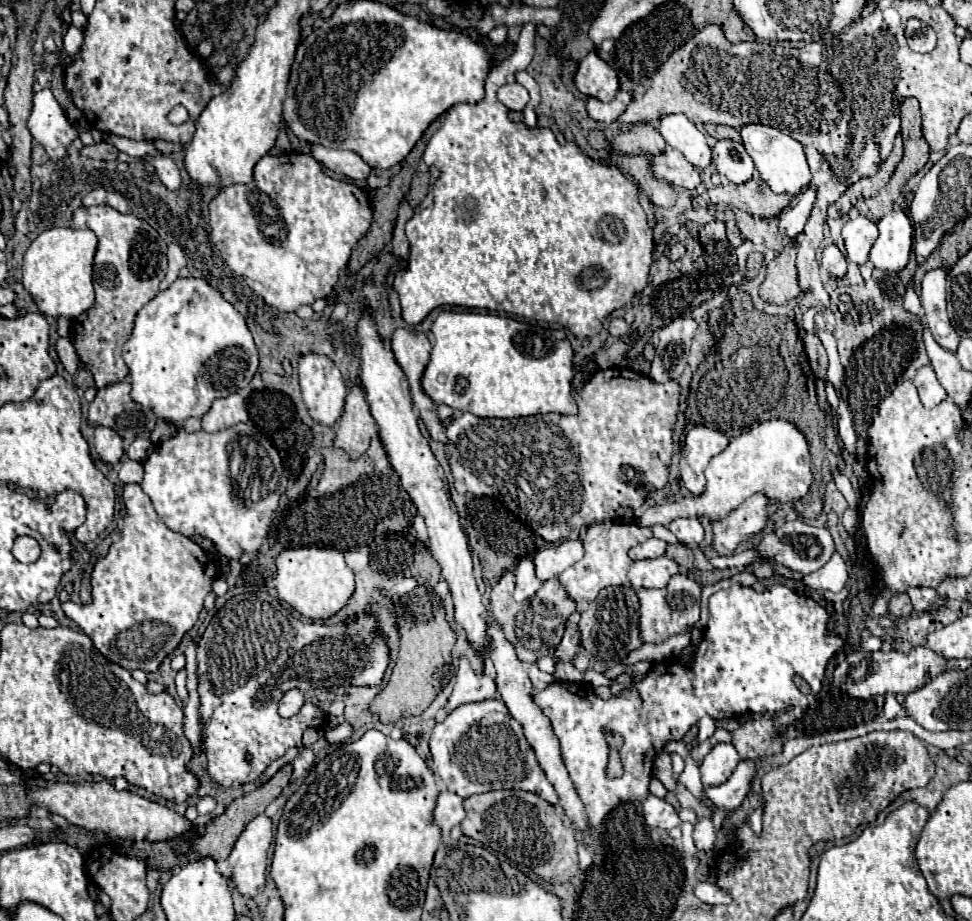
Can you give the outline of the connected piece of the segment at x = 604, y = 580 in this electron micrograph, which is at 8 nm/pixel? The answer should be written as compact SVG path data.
M604 521L604 523L588 527L586 539L582 541L584 543L584 557L558 575L558 581L566 589L566 595L572 601L580 603L580 601L594 601L598 597L600 589L604 589L604 587L614 587L614 585L628 587L630 581L628 581L626 573L628 573L630 565L634 563L628 557L628 551L632 545L644 543L650 537L652 537L652 529L648 529L648 527L644 529L644 527L634 525L634 523Z

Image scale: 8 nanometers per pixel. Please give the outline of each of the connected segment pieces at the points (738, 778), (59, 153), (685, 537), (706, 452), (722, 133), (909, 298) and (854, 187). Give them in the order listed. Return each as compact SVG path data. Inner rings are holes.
M742 759L726 783L716 785L716 787L704 787L702 797L708 799L718 809L734 811L742 805L744 797L750 793L754 775L756 775L756 761Z
M50 89L38 91L32 101L34 107L28 119L28 129L34 141L44 145L48 157L52 161L58 161L64 157L70 141L74 141L74 137L80 135L80 131L90 131L90 127L80 129L72 125Z
M674 519L668 529L686 545L704 541L704 529L698 519Z
M694 425L686 433L686 441L680 451L680 475L686 489L692 495L702 493L706 485L704 469L710 457L718 455L722 449L726 449L726 445L728 445L726 435L704 425Z
M704 125L704 129L706 129L706 133L708 135L712 135L714 139L732 139L732 141L736 141L742 143L742 137L740 137L740 133L736 131L736 129L732 129L732 127L724 127L724 125Z
M912 285L906 287L906 293L902 295L902 303L904 303L904 309L908 309L910 313L914 313L918 317L918 321L922 323L922 305L920 305L920 299L918 295L914 293Z
M902 135L896 137L896 143L894 143L894 149L892 149L890 157L884 161L884 165L880 165L880 169L874 177L860 179L849 186L845 195L850 195L850 202L855 204L859 197L869 198L878 195L878 191L890 181L890 177L892 177L896 165L900 163L900 159L902 159Z

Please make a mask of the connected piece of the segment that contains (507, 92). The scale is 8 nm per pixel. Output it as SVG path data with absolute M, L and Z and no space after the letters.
M508 83L508 85L502 85L498 91L496 91L496 97L512 111L524 111L524 107L528 105L530 97L528 97L528 91L518 85L518 83Z

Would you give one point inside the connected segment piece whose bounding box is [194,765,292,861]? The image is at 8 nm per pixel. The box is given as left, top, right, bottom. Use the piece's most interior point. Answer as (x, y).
(217, 842)

